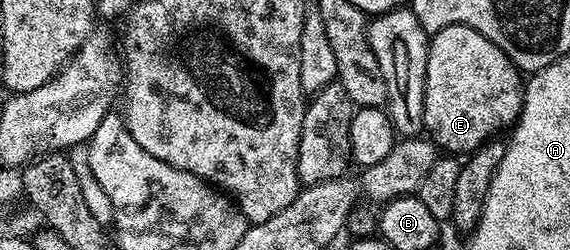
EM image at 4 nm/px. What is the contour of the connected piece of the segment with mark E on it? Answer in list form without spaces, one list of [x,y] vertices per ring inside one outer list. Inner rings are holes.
[[[459,23],[433,32],[426,52],[422,125],[443,152],[475,151],[497,131],[513,128],[522,113],[523,94],[523,76],[488,37]]]

